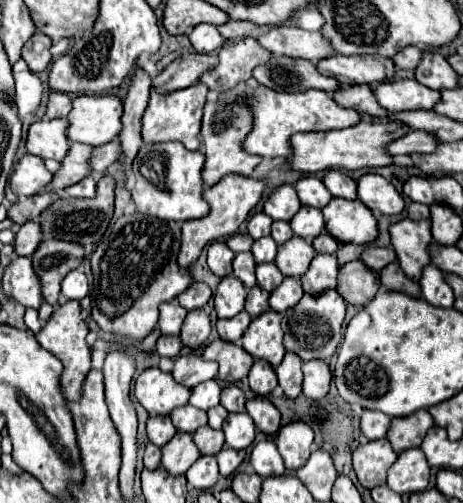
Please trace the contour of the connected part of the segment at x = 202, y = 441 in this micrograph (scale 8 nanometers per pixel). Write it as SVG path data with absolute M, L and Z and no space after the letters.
M201 426L193 434L193 440L195 440L201 454L217 454L225 444L223 430L213 430L211 426Z

